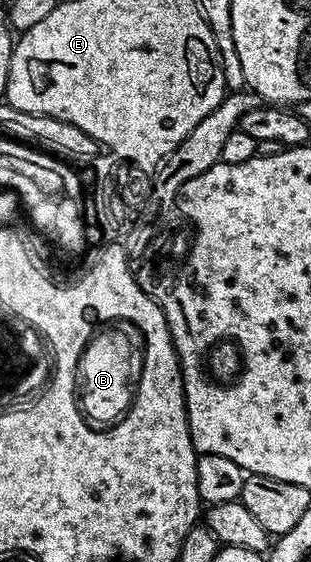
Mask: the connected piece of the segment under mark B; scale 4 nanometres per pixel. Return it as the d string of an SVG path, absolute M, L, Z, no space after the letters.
M130 316L96 317L89 325L90 338L78 363L72 368L72 408L80 416L80 424L96 436L116 432L120 424L128 424L136 400L140 400L140 384L144 384L144 368L148 368L145 336Z

